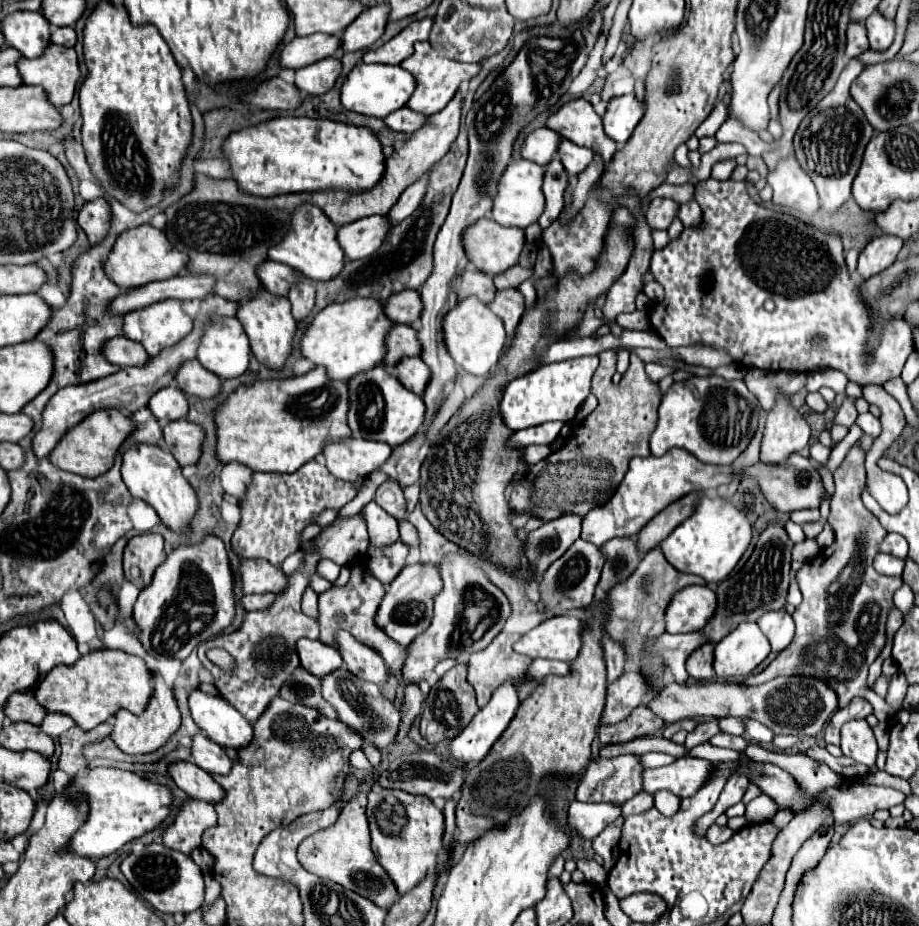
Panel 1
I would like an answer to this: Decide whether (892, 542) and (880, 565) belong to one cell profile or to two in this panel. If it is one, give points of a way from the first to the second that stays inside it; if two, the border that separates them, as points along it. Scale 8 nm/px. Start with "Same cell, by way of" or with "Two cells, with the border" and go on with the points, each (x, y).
Two cells, with the border (880, 552), (888, 553), (889, 555), (894, 555), (895, 557), (900, 557), (902, 560), (906, 560)

